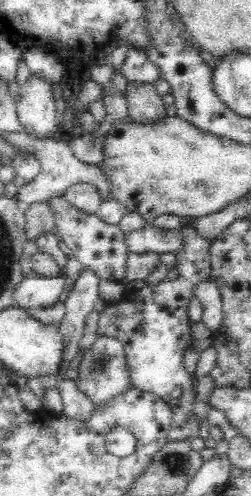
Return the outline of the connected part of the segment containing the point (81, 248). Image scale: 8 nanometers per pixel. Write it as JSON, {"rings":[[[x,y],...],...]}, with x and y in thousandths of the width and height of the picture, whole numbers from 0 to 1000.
{"rings":[[[255,395],[215,397],[187,405],[215,425],[219,454],[247,478],[251,490],[283,504],[283,512],[331,534],[359,542],[398,563],[474,567],[514,581],[494,563],[502,556],[502,522],[510,494],[502,472],[458,452],[418,450],[382,429],[339,429],[331,423],[283,415]]]}

